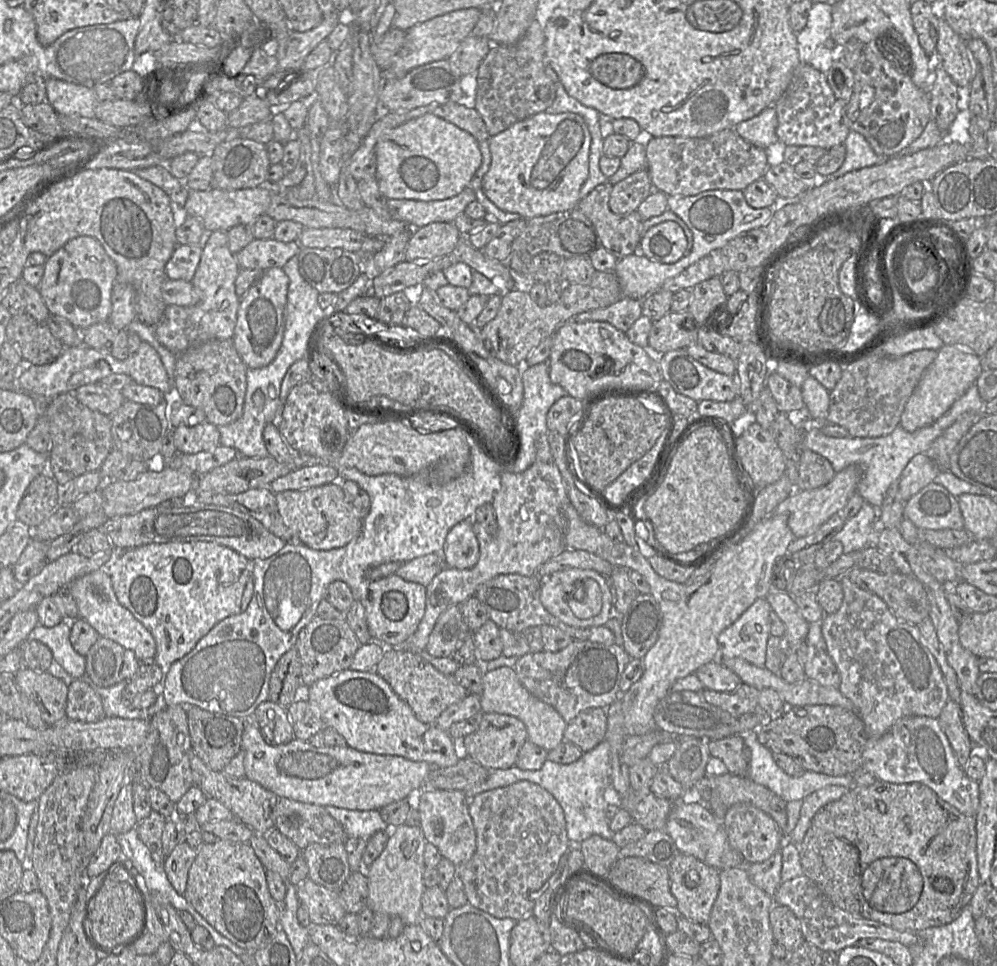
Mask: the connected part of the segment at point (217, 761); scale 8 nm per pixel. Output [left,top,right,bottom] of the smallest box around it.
[181,705,244,771]

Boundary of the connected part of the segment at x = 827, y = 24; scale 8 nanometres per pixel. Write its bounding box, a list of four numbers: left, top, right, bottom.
[797,3,838,74]

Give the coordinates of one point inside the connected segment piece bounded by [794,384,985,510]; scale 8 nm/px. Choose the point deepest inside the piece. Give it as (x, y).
(883, 459)

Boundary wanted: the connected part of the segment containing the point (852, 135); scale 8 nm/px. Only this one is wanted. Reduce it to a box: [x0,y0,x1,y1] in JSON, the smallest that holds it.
[817,131,889,181]

